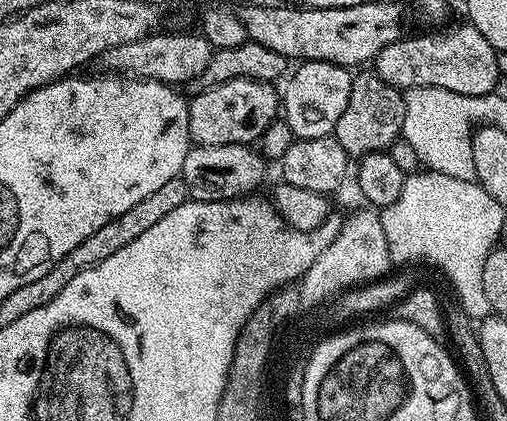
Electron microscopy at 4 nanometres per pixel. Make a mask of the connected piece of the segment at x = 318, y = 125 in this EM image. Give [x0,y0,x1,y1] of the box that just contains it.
[281,62,352,139]

